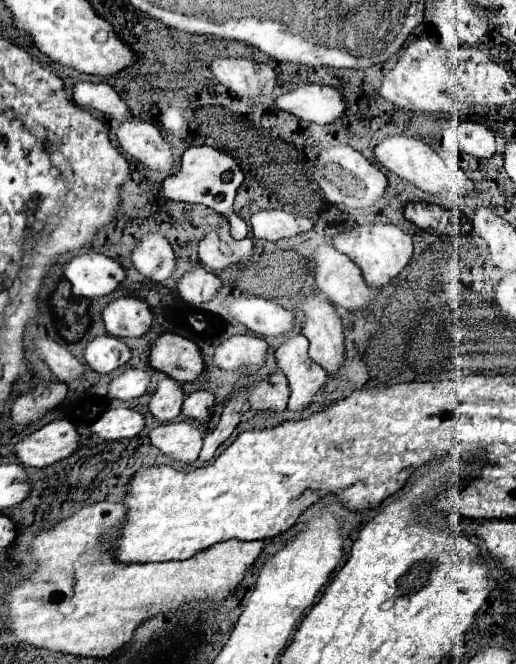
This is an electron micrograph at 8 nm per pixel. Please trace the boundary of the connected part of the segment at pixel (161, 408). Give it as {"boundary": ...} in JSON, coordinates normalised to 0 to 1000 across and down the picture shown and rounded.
{"boundary":[[[322,569],[322,572],[306,575],[302,587],[295,590],[287,617],[302,633],[329,636],[349,623],[353,605],[357,605],[357,593],[353,593],[349,578],[333,569]]]}

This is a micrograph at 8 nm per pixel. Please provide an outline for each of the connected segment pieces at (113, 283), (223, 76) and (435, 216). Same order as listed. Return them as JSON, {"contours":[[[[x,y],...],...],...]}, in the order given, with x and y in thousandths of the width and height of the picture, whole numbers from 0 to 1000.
{"contours":[[[[167,380],[124,398],[124,416],[136,422],[143,443],[182,449],[221,440],[240,422],[240,407],[225,392],[202,383]]],[[[415,87],[407,105],[442,136],[481,148],[519,145],[535,123],[531,102],[500,96],[488,87]]],[[[791,304],[783,313],[783,328],[802,334],[810,343],[826,346],[837,352],[857,352],[857,355],[878,355],[886,351],[907,352],[915,346],[909,333],[890,339],[880,328],[872,328],[872,316],[845,310],[845,307],[826,307],[826,304]]]]}

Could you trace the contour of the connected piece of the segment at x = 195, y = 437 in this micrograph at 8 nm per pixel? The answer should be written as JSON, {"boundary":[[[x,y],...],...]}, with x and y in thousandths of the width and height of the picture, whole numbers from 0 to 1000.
{"boundary":[[[364,633],[306,639],[287,651],[287,660],[310,681],[349,696],[376,696],[391,675],[391,648]]]}

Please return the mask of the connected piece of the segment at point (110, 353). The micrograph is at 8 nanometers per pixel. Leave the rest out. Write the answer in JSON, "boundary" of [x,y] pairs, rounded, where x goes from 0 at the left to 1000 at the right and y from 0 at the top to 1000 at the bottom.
{"boundary":[[[202,503],[167,518],[163,542],[182,560],[209,563],[252,542],[252,524],[229,509]]]}

